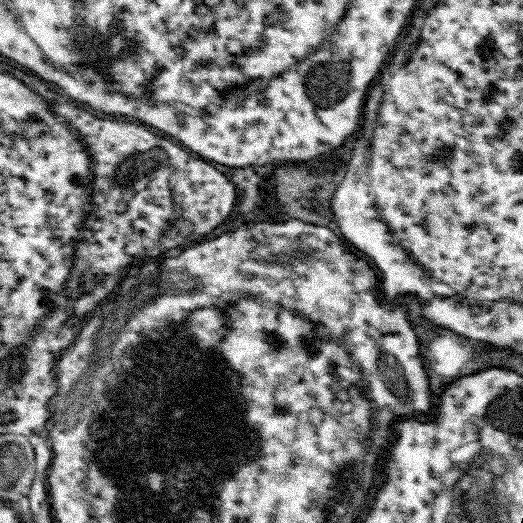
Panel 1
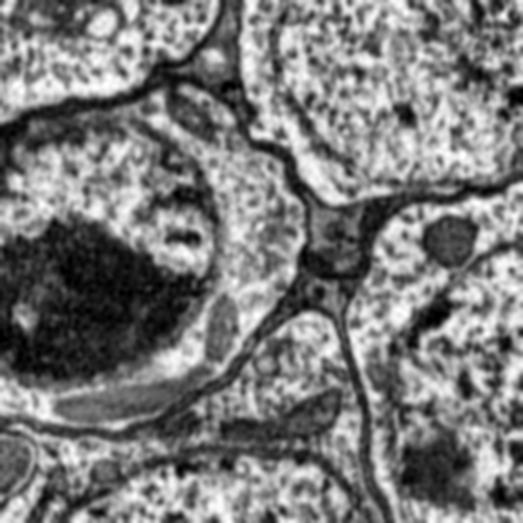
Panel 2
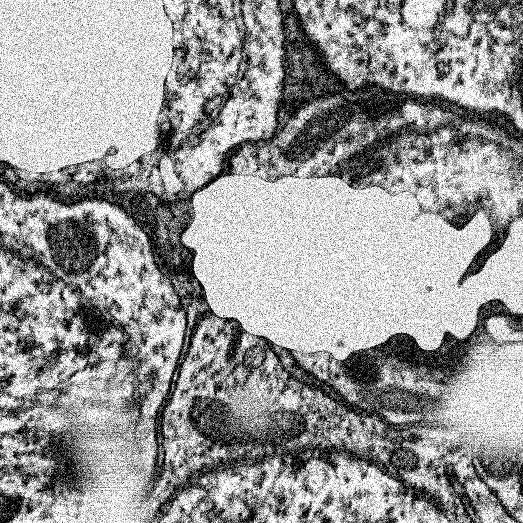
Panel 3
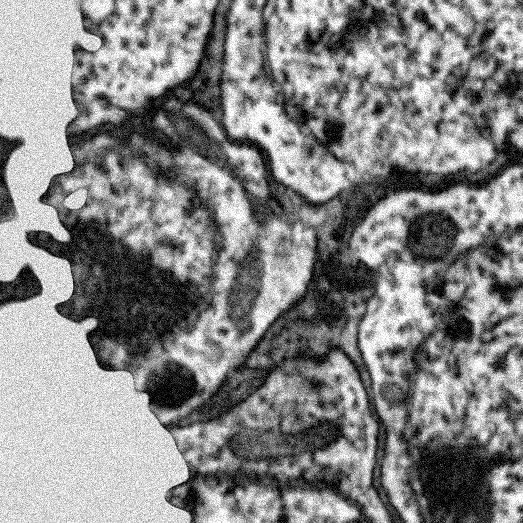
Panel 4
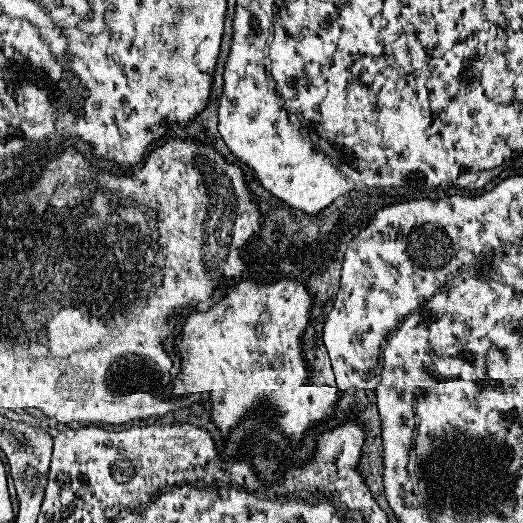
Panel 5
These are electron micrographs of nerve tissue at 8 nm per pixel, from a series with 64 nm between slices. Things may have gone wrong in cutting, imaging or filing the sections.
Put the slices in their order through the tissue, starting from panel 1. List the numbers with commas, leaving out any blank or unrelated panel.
1, 2, 3, 4, 5

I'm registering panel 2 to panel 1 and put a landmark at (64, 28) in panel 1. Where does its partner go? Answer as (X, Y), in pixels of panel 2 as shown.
(442, 508)

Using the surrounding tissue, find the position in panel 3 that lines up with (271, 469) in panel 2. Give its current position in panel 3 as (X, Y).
(248, 468)

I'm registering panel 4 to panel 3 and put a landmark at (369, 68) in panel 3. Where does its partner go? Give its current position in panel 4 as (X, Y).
(141, 62)

